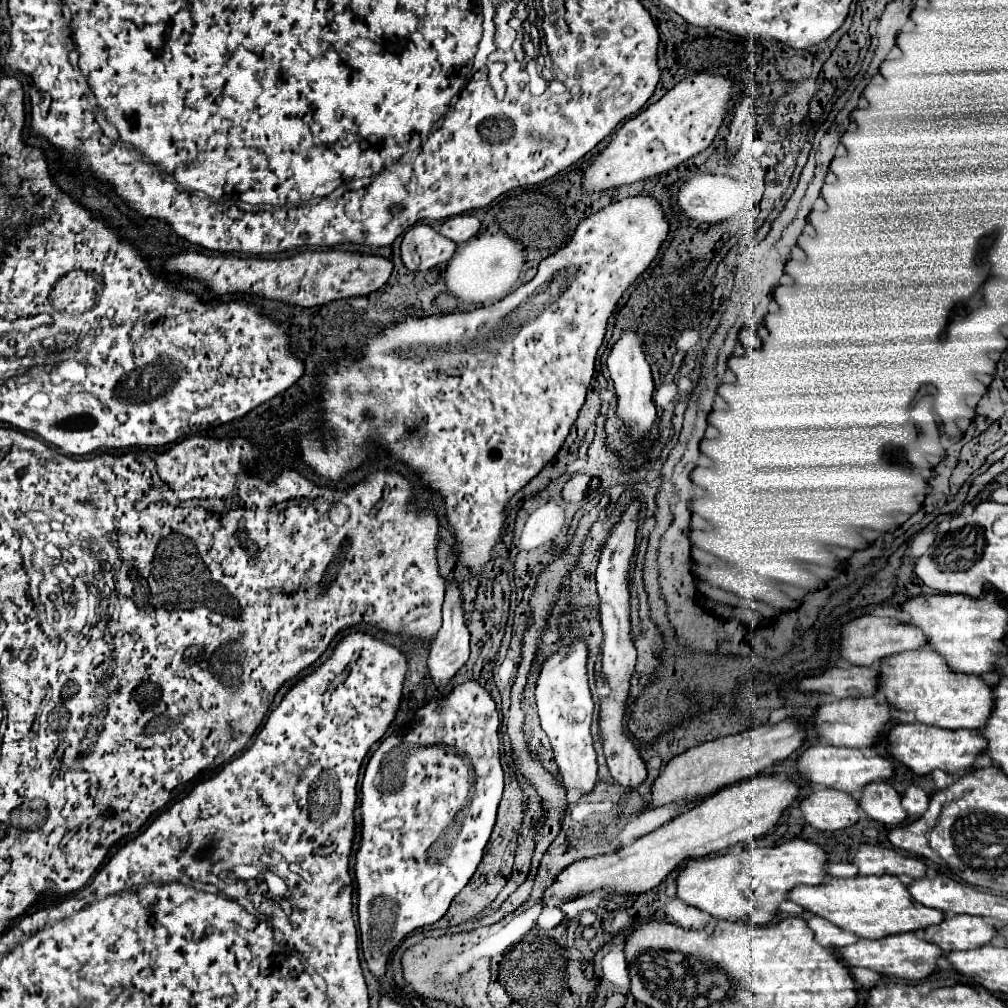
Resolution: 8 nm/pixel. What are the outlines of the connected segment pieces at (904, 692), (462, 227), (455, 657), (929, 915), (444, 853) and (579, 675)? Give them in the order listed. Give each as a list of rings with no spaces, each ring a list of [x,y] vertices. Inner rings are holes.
[[[932,649],[908,651],[904,655],[894,655],[878,663],[880,669],[880,697],[884,697],[894,709],[912,711],[916,721],[924,725],[936,725],[944,729],[974,729],[986,727],[986,721],[994,707],[992,685],[982,677],[956,673],[950,665]]]
[[[458,215],[452,217],[448,221],[444,221],[438,229],[440,235],[444,235],[446,239],[454,241],[454,243],[464,243],[468,239],[472,239],[480,229],[480,221],[474,215]]]
[[[450,585],[446,589],[446,599],[444,599],[444,623],[442,629],[438,631],[432,647],[430,647],[430,657],[428,657],[428,673],[432,683],[436,685],[436,689],[446,689],[446,685],[450,683],[450,679],[458,673],[458,669],[468,661],[468,641],[470,641],[470,633],[466,629],[464,623],[464,609],[462,609],[462,599],[460,599],[460,589],[456,585]]]
[[[882,875],[880,879],[876,879],[876,877],[852,877],[852,879],[834,877],[834,879],[830,879],[830,883],[820,885],[820,887],[800,885],[796,889],[792,889],[790,901],[802,905],[812,915],[824,917],[830,923],[834,923],[834,925],[858,935],[858,937],[864,937],[864,939],[882,939],[882,937],[888,937],[888,935],[914,933],[914,931],[922,931],[922,929],[932,927],[932,925],[940,925],[944,921],[942,911],[936,911],[936,909],[930,909],[930,907],[924,907],[922,903],[918,903],[912,895],[908,895],[906,883],[902,879],[896,879],[896,877],[890,877],[890,875]]]
[[[468,681],[464,685],[458,685],[450,695],[444,695],[440,699],[434,699],[430,703],[422,706],[416,710],[414,714],[416,725],[408,725],[404,727],[400,733],[393,733],[384,738],[377,750],[375,750],[368,764],[365,767],[364,776],[360,786],[360,793],[362,794],[362,841],[360,841],[360,849],[356,853],[356,883],[358,883],[358,923],[360,923],[360,941],[362,941],[362,953],[364,959],[368,963],[370,973],[374,975],[376,981],[380,981],[386,973],[386,963],[388,963],[388,955],[392,955],[392,951],[400,945],[400,941],[412,933],[414,929],[426,927],[430,923],[436,923],[438,919],[444,917],[444,913],[448,911],[452,899],[460,893],[460,889],[464,889],[470,881],[470,877],[474,875],[480,859],[482,859],[482,851],[490,839],[494,821],[496,821],[496,809],[498,809],[498,801],[502,797],[502,789],[504,789],[504,771],[500,767],[500,743],[499,736],[500,715],[496,709],[494,699],[484,691],[484,687],[480,687],[474,681]],[[430,883],[440,883],[438,891],[430,897],[426,895],[426,887]]]
[[[574,639],[572,643],[560,645],[560,649],[546,659],[542,665],[542,673],[538,677],[536,687],[536,705],[542,721],[542,729],[546,731],[550,745],[554,749],[554,763],[558,767],[560,781],[566,789],[576,789],[580,795],[588,795],[594,791],[598,781],[596,775],[596,751],[592,747],[590,721],[592,721],[592,695],[586,677],[586,661],[588,649],[586,643]]]

